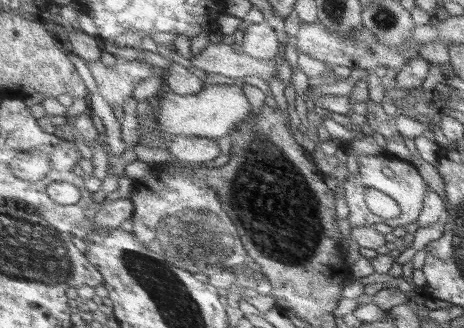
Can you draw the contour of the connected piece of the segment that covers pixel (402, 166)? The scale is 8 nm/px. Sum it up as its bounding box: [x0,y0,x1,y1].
[343,154,422,227]

